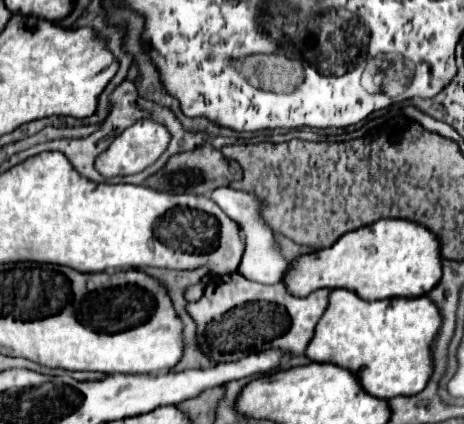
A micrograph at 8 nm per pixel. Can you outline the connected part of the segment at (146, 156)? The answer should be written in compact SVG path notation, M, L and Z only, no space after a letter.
M152 118L138 120L136 124L132 124L130 128L126 128L120 136L116 136L114 142L110 144L110 148L96 158L96 168L100 170L100 174L104 178L138 174L144 168L148 168L150 164L154 164L166 152L170 140L172 140L172 134L168 132L168 128L164 124L160 124L160 122L152 120Z

